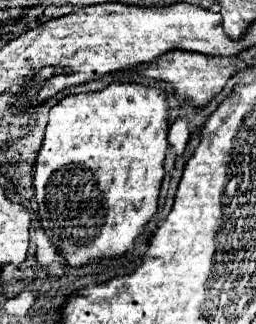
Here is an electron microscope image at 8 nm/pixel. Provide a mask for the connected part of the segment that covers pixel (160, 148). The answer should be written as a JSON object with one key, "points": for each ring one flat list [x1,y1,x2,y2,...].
{"points":[[114,81,106,85,100,91,92,93,78,93,78,95,66,95,50,109,50,121,46,127,46,135,42,141,42,147,38,151,38,159,34,165,34,189,36,189,36,201,38,201,38,213,42,219,42,227,50,241,58,247,58,251,64,255,66,263,72,267,86,265,100,257,120,257,134,249,134,239,144,231,144,225,150,221,150,217,156,213,158,207,158,195,160,185,164,179,164,159,168,151,168,97,166,91,154,89,146,83,122,83]]}

